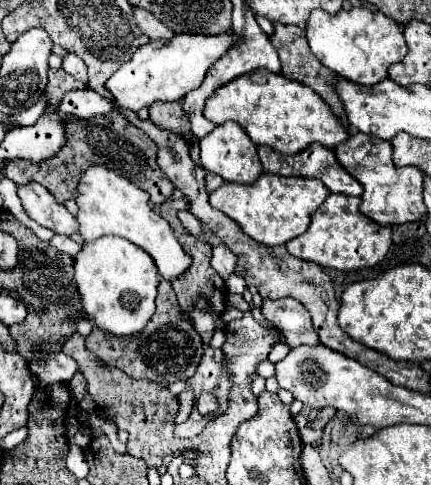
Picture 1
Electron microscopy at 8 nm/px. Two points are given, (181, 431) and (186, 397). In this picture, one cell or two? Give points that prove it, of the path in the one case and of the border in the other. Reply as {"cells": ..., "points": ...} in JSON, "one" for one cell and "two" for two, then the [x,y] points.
{"cells":"two","points":[[176,424],[183,424],[184,422],[186,422],[186,420],[190,417],[195,405]]}

